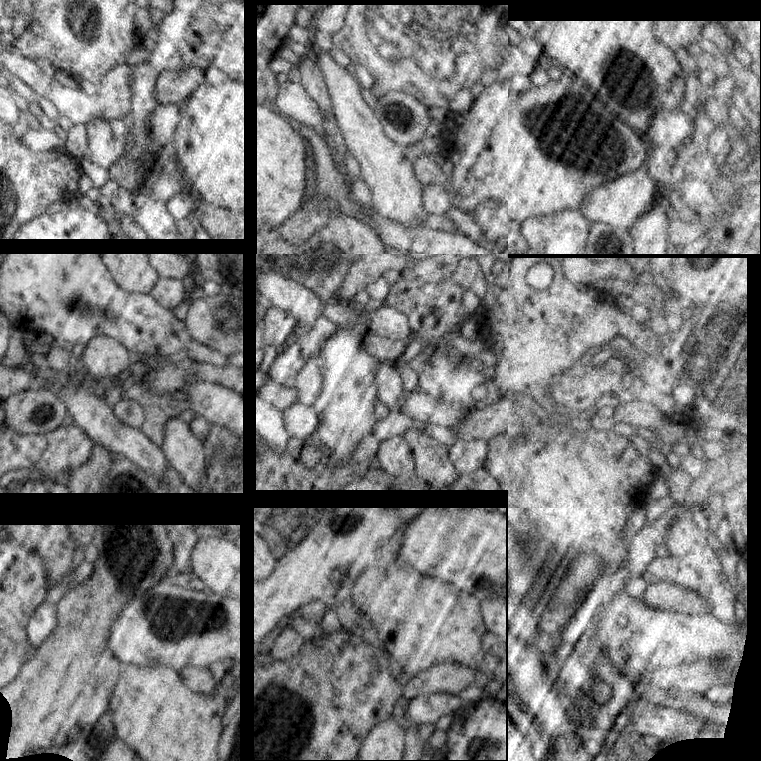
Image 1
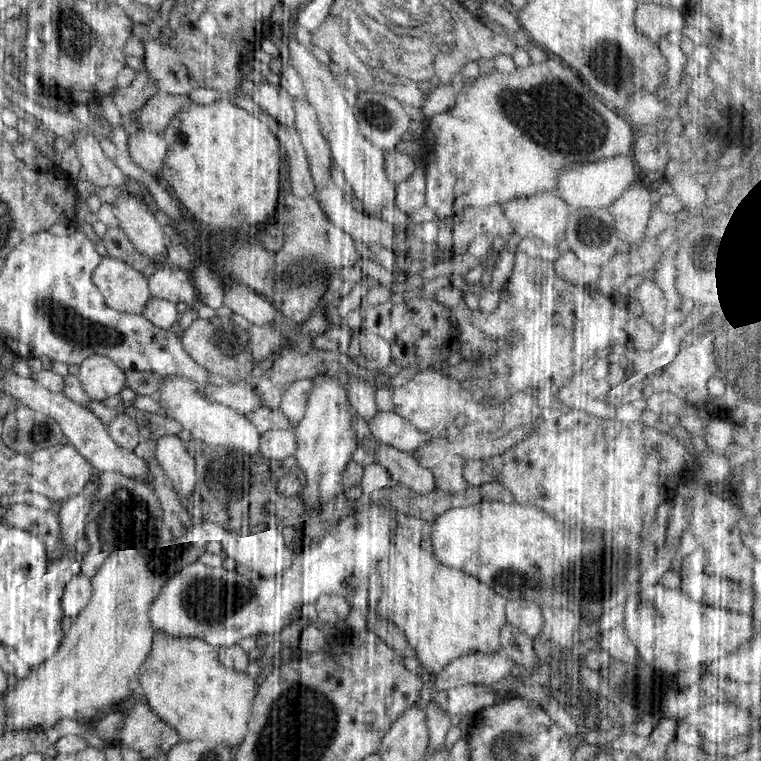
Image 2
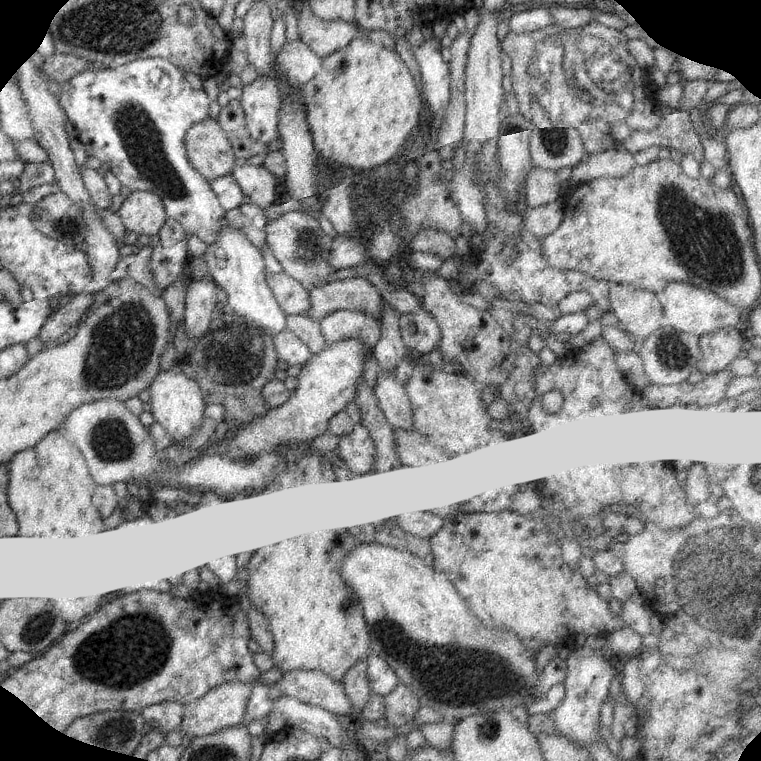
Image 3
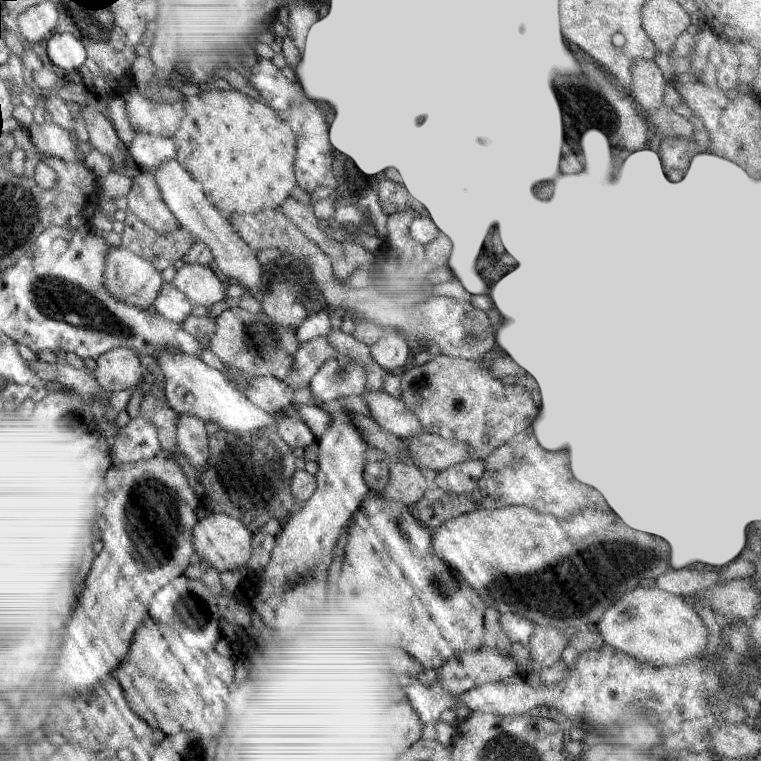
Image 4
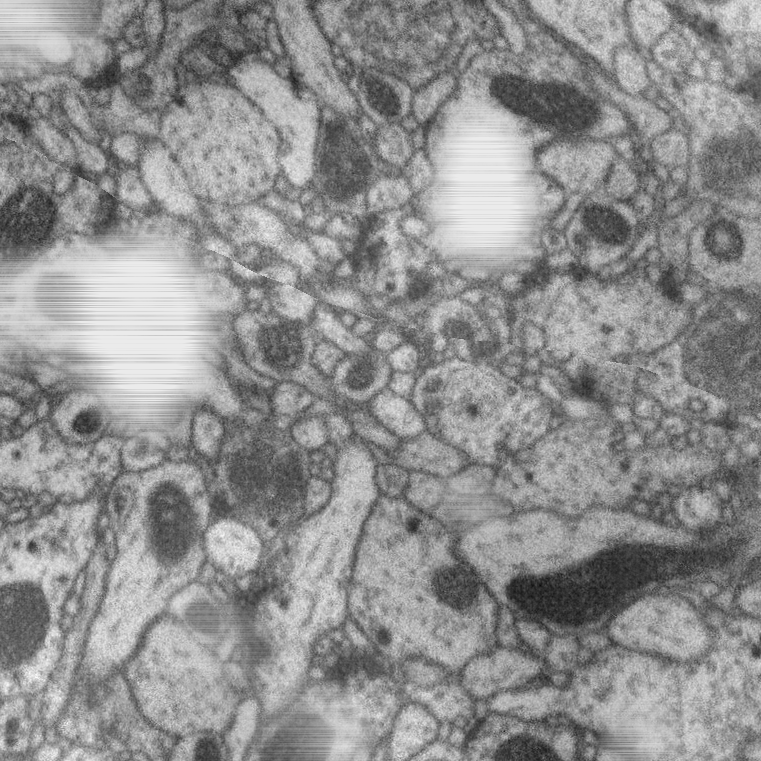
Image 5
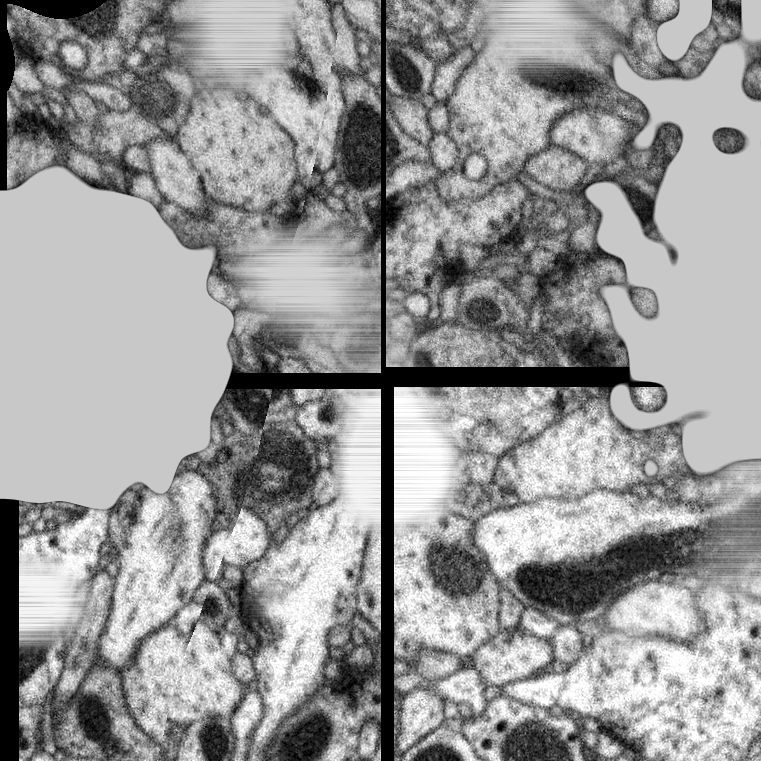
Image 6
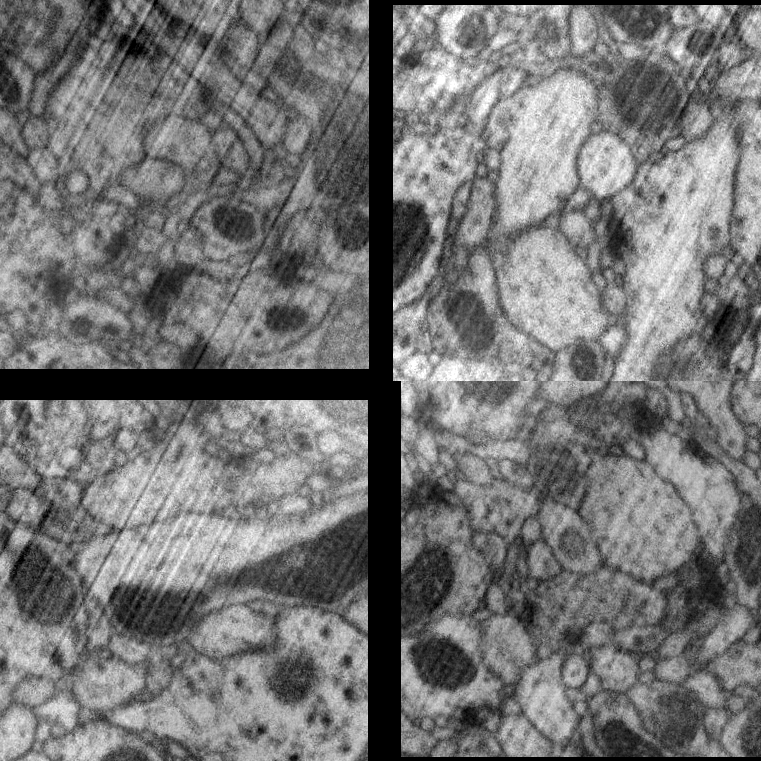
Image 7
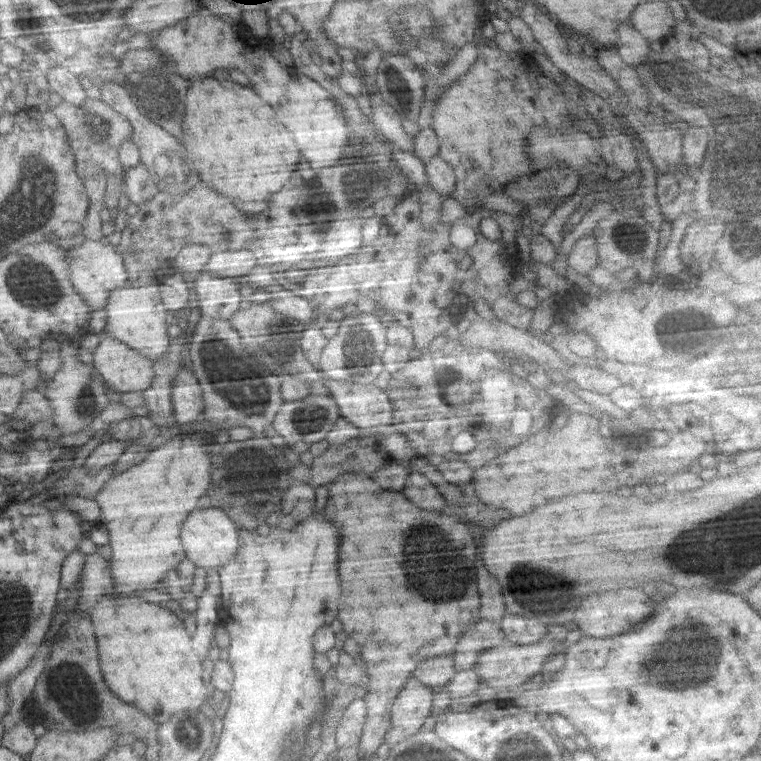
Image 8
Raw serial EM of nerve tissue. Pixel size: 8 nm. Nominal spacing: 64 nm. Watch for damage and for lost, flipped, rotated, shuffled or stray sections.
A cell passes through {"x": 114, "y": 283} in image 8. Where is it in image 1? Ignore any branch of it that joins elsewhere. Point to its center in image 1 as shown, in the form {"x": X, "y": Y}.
{"x": 129, "y": 264}

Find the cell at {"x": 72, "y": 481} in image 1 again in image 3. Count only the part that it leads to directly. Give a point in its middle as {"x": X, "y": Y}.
{"x": 59, "y": 323}

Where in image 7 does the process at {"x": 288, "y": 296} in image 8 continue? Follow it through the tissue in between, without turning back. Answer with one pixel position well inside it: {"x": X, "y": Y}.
{"x": 703, "y": 685}

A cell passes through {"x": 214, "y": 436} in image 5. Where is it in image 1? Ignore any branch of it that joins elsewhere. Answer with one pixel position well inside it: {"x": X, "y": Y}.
{"x": 184, "y": 454}

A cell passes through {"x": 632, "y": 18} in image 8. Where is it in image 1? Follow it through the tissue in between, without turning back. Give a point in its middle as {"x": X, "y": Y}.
{"x": 680, "y": 31}

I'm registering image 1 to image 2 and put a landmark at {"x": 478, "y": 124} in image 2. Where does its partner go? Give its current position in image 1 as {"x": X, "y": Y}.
{"x": 498, "y": 123}

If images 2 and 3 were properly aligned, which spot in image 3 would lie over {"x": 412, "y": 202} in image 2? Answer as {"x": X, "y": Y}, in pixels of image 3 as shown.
{"x": 536, "y": 230}

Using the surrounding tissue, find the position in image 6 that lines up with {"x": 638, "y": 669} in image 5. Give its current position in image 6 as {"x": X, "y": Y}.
{"x": 642, "y": 657}

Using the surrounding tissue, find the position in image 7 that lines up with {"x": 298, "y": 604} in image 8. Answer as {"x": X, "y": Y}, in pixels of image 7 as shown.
{"x": 691, "y": 228}

